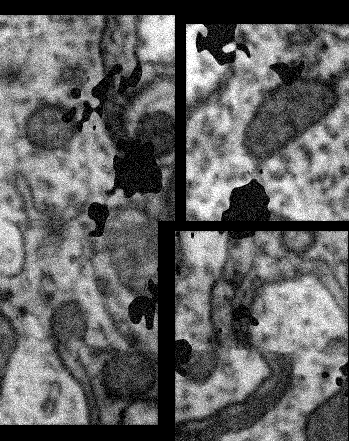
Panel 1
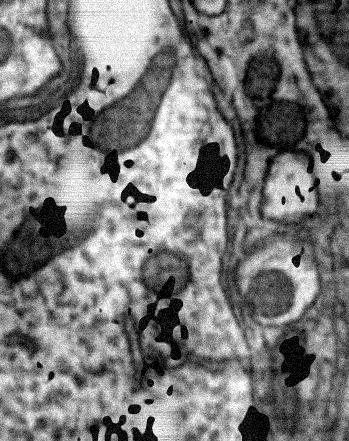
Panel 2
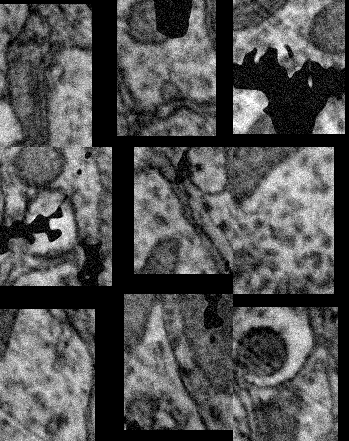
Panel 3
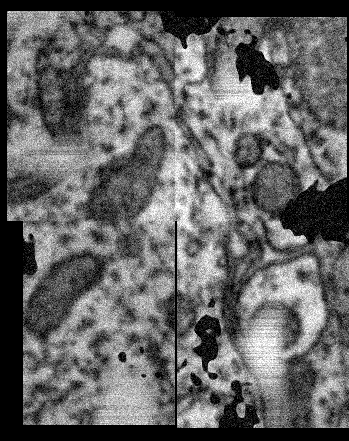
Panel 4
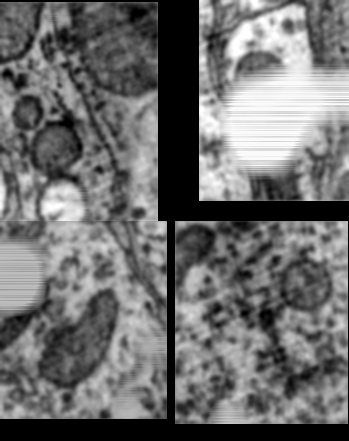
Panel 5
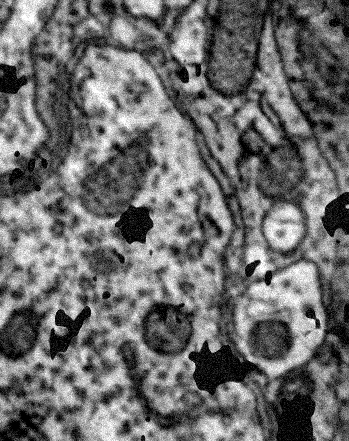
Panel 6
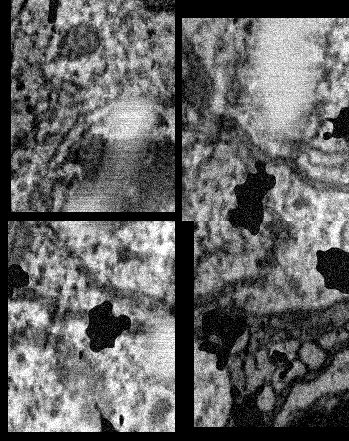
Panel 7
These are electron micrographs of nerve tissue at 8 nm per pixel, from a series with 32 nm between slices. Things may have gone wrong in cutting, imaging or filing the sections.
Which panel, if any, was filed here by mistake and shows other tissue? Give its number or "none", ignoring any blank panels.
7

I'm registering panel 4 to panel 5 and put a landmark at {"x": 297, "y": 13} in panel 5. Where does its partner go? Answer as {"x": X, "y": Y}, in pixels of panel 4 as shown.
{"x": 310, "y": 263}

